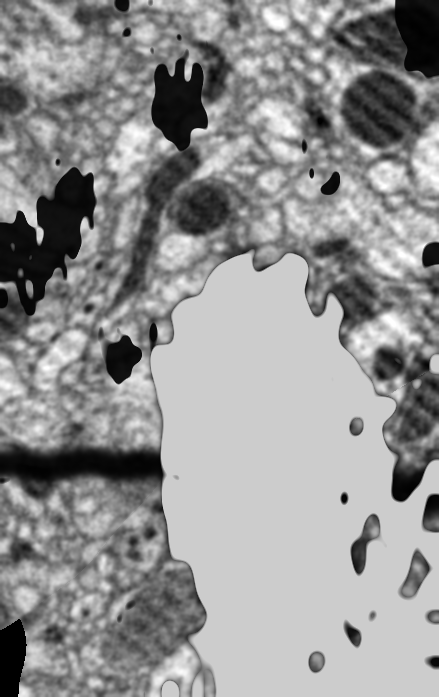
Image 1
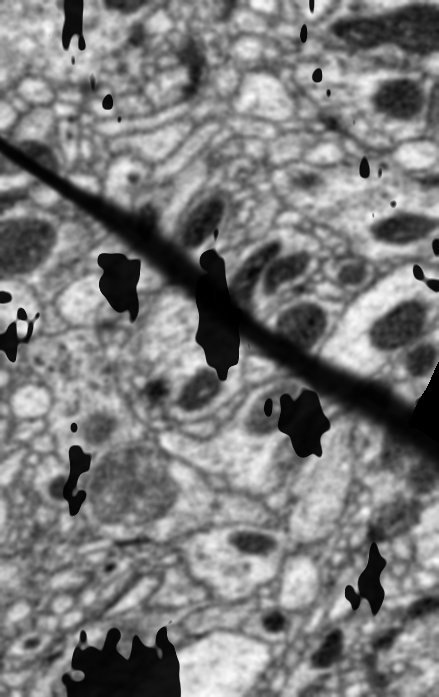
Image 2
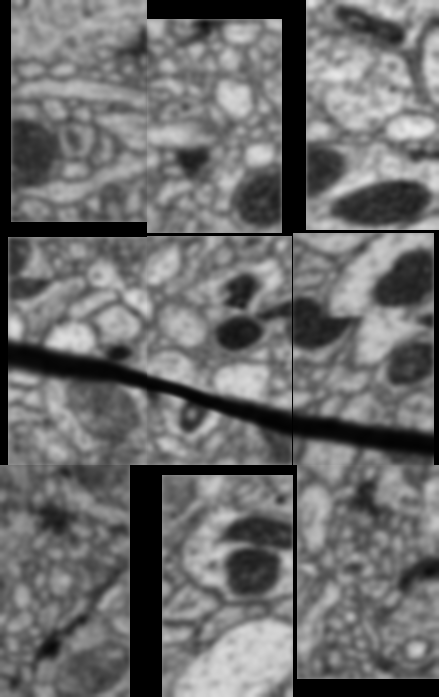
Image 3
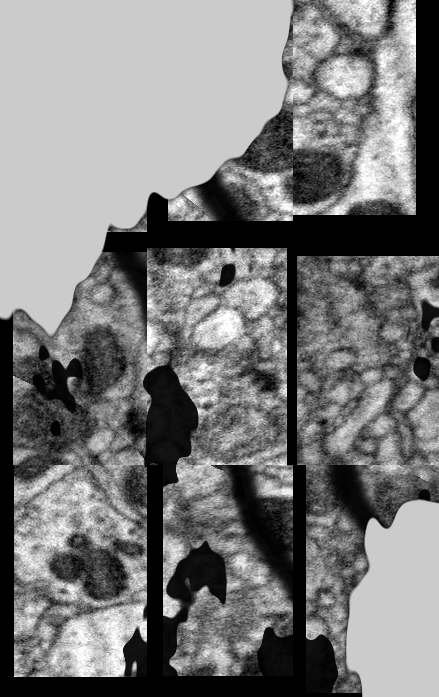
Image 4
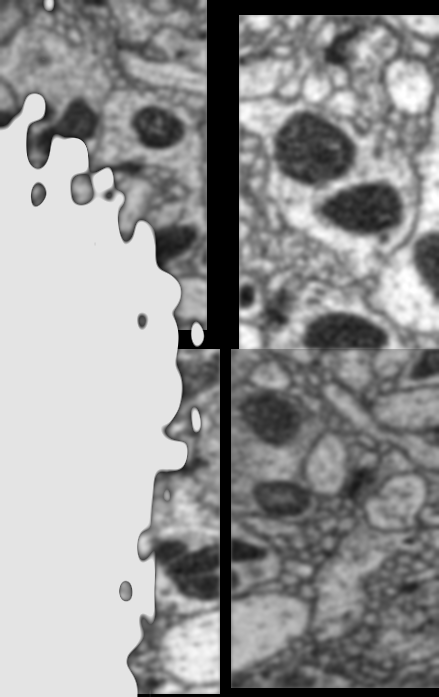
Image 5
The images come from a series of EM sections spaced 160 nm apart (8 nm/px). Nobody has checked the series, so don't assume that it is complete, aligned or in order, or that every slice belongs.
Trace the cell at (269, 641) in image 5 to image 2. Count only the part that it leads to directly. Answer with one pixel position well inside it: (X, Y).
(219, 672)

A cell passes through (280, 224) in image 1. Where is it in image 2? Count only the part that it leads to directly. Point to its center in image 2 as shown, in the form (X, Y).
(263, 221)

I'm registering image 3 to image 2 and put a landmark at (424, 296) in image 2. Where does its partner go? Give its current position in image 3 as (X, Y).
(424, 269)

